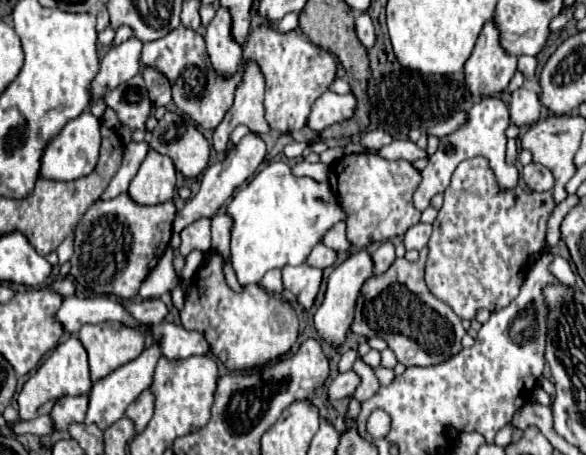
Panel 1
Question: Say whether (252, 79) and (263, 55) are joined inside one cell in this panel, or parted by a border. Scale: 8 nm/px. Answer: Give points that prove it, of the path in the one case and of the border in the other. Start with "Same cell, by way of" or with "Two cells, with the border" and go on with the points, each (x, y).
Two cells, with the border (245, 62), (249, 60), (255, 61), (263, 73), (265, 79), (263, 106), (266, 121), (272, 132)

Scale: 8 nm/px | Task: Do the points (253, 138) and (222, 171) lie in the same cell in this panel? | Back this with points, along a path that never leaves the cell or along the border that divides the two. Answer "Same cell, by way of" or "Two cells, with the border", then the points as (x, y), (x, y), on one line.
Same cell, by way of (240, 159)

